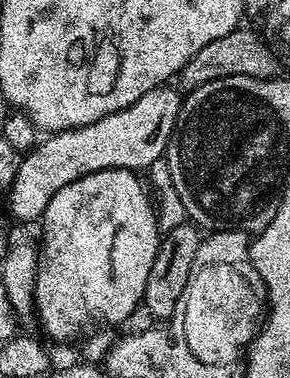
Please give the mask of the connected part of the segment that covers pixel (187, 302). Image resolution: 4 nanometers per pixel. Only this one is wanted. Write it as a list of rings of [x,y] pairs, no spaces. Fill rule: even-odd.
[[[233,228],[209,231],[200,241],[198,254],[194,254],[188,288],[181,301],[192,350],[202,360],[240,360],[265,323],[268,307],[268,288],[252,265],[249,233]]]

